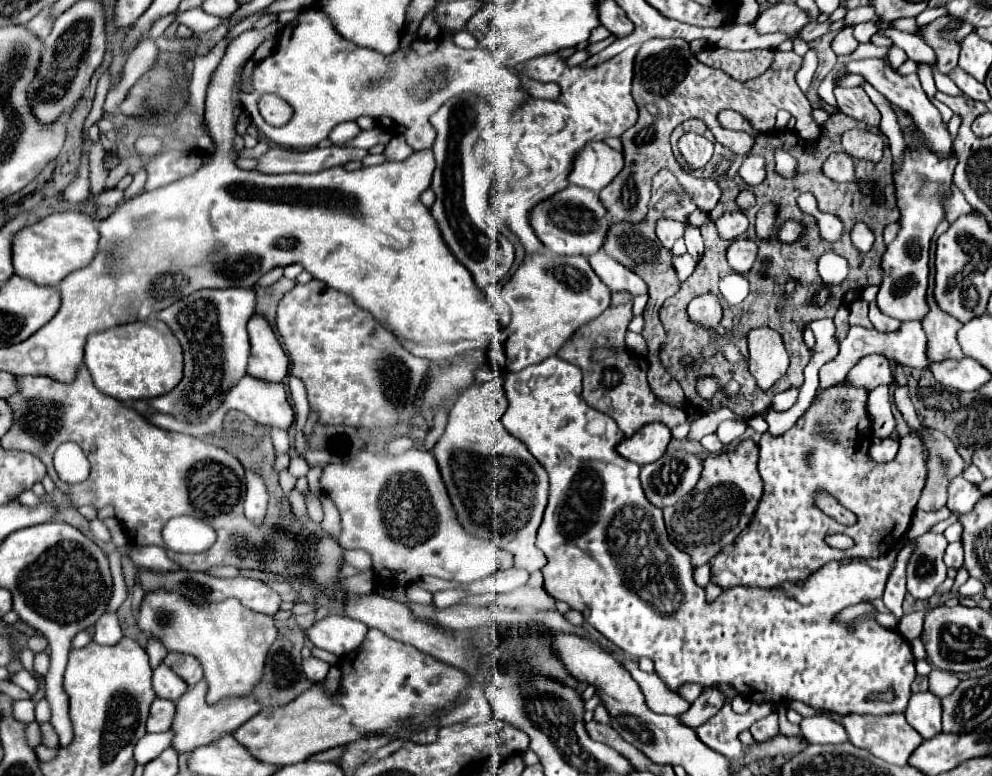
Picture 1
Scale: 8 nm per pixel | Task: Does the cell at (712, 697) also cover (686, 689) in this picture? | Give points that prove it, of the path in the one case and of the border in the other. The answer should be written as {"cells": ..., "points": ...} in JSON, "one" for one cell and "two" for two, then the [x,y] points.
{"cells":"two","points":[[690,704],[693,704],[693,702],[695,702],[695,700],[697,700],[697,698],[699,698],[699,696],[704,693],[705,687]]}

